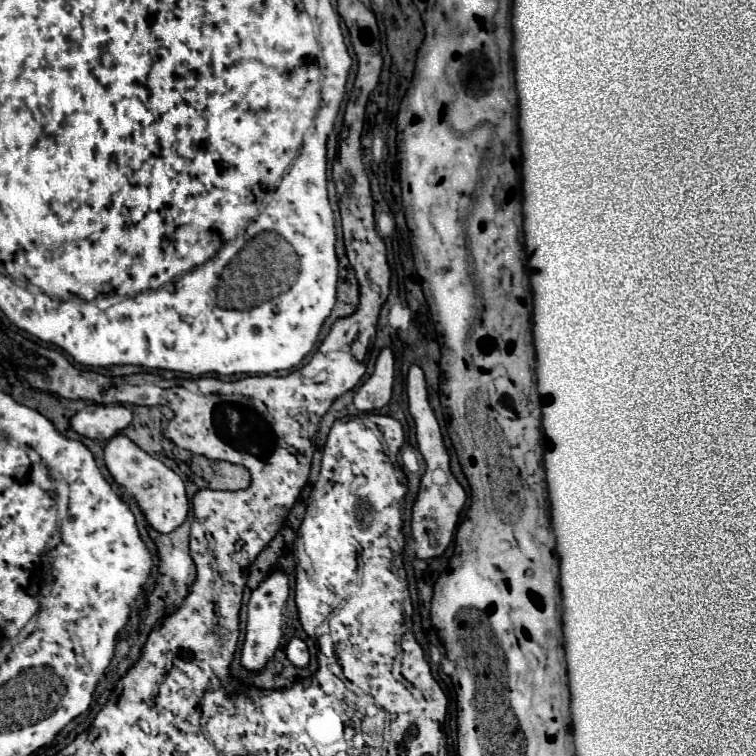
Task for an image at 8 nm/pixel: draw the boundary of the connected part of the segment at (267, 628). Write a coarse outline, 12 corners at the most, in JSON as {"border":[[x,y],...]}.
{"border":[[272,573],[248,601],[246,669],[278,649],[288,577]]}

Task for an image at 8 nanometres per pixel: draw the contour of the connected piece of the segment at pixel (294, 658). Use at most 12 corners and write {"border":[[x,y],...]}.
{"border":[[302,639],[288,643],[288,659],[306,667],[310,661],[306,643]]}

